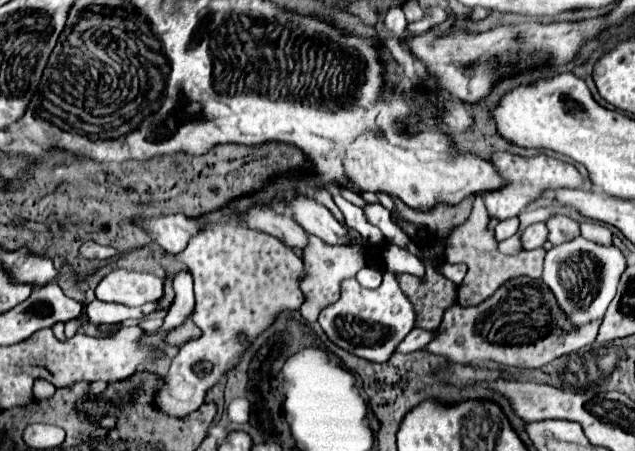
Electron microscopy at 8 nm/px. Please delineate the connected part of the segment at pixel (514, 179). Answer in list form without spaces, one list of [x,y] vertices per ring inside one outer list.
[[[494,152],[490,160],[492,160],[496,172],[500,174],[500,178],[504,180],[504,184],[496,190],[486,192],[484,200],[486,200],[486,208],[490,208],[490,216],[496,216],[500,220],[518,216],[520,210],[526,204],[544,196],[550,190],[556,190],[556,188],[586,188],[586,184],[590,186],[590,180],[584,178],[574,168],[574,164],[558,160],[558,158],[548,158],[544,154],[528,160],[528,158],[522,158],[522,156],[512,154],[512,152]]]

